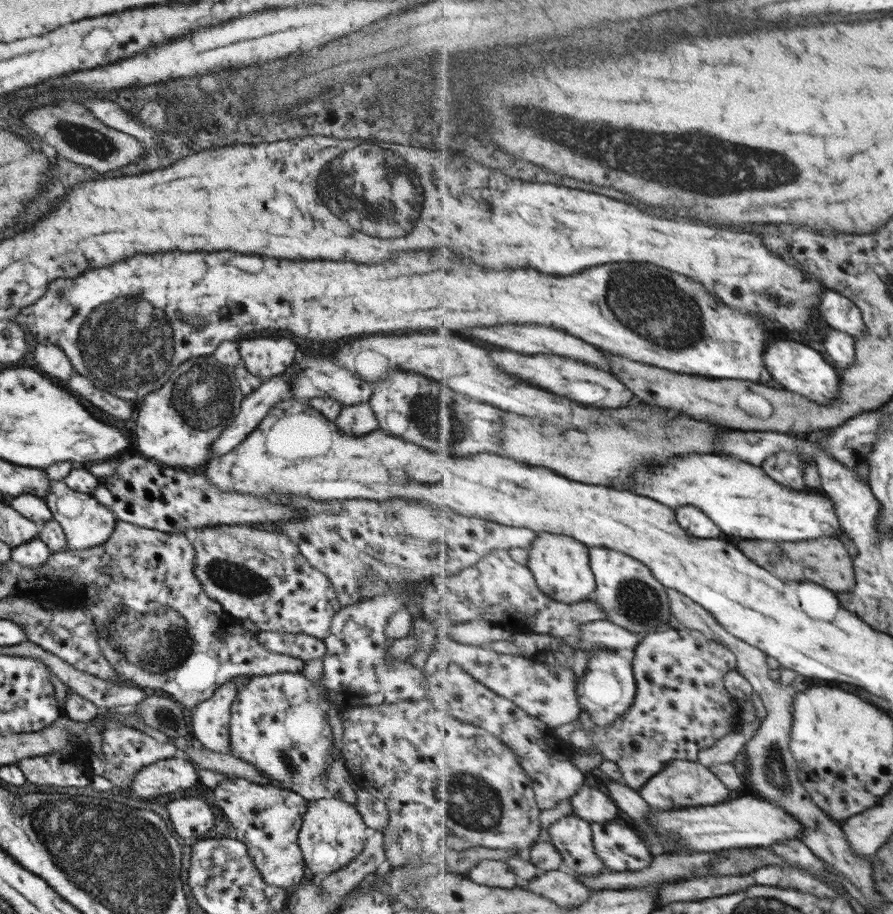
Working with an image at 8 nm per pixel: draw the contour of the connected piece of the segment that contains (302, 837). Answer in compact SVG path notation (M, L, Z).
M331 797L308 801L297 835L306 872L310 876L322 877L339 871L361 852L368 833L353 805Z

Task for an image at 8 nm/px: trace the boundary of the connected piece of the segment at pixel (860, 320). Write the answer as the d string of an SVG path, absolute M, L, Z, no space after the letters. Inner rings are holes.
M831 288L823 291L821 314L832 328L851 336L863 336L868 330L862 310L850 298Z

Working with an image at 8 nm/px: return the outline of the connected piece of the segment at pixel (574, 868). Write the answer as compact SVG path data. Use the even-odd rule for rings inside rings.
M575 814L561 817L549 827L550 841L562 854L570 872L597 878L607 872L594 847L592 823Z

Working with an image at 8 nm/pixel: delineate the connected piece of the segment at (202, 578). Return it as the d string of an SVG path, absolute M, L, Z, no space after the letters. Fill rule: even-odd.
M216 525L215 527L203 527L195 529L195 539L193 540L192 547L194 548L194 575L202 586L203 592L207 595L207 598L214 600L217 604L221 605L221 608L229 613L237 620L248 618L253 622L254 626L263 632L285 632L298 635L309 635L319 640L325 638L328 635L331 617L340 609L336 594L334 593L332 584L329 579L321 574L318 570L315 570L308 562L307 559L299 554L295 543L290 541L289 537L285 535L277 534L275 532L261 532L247 525L238 526L232 525Z

